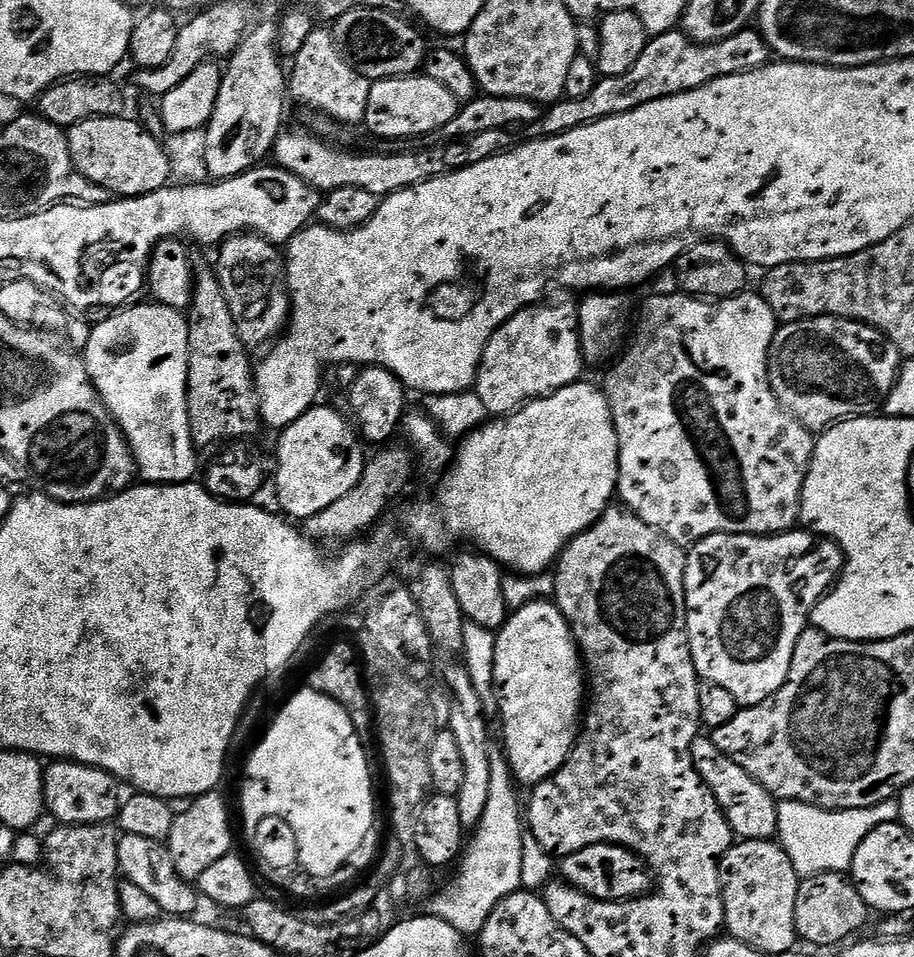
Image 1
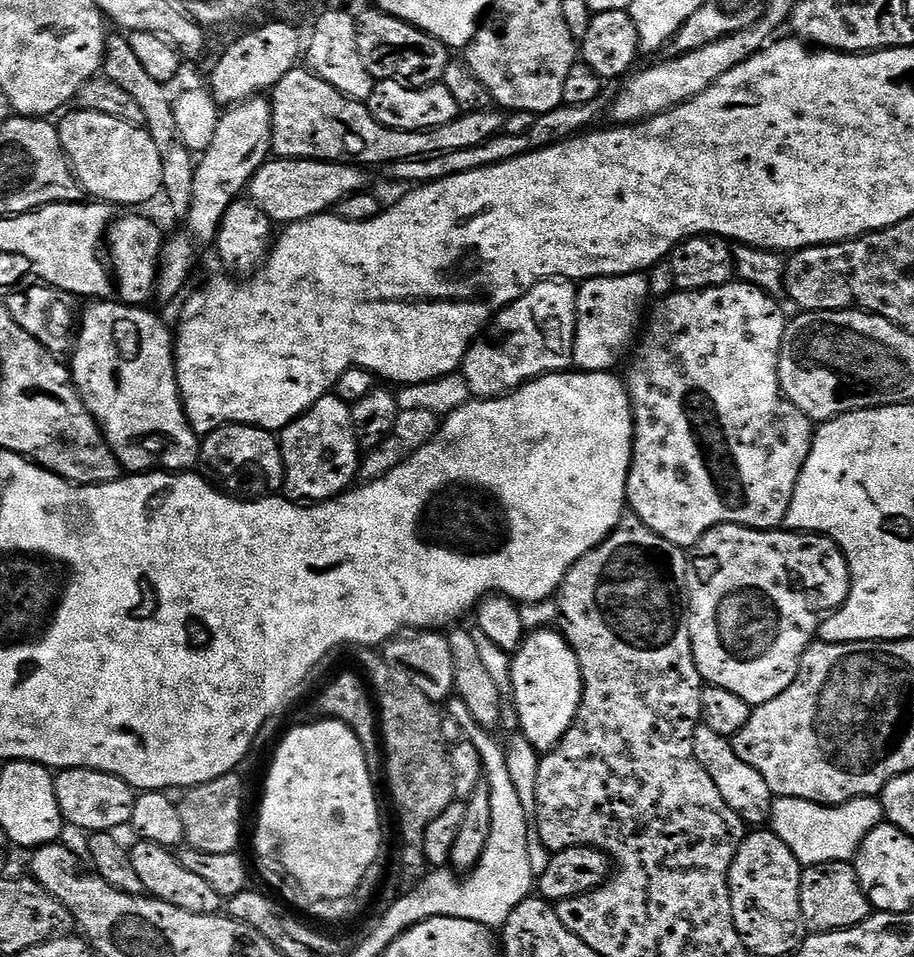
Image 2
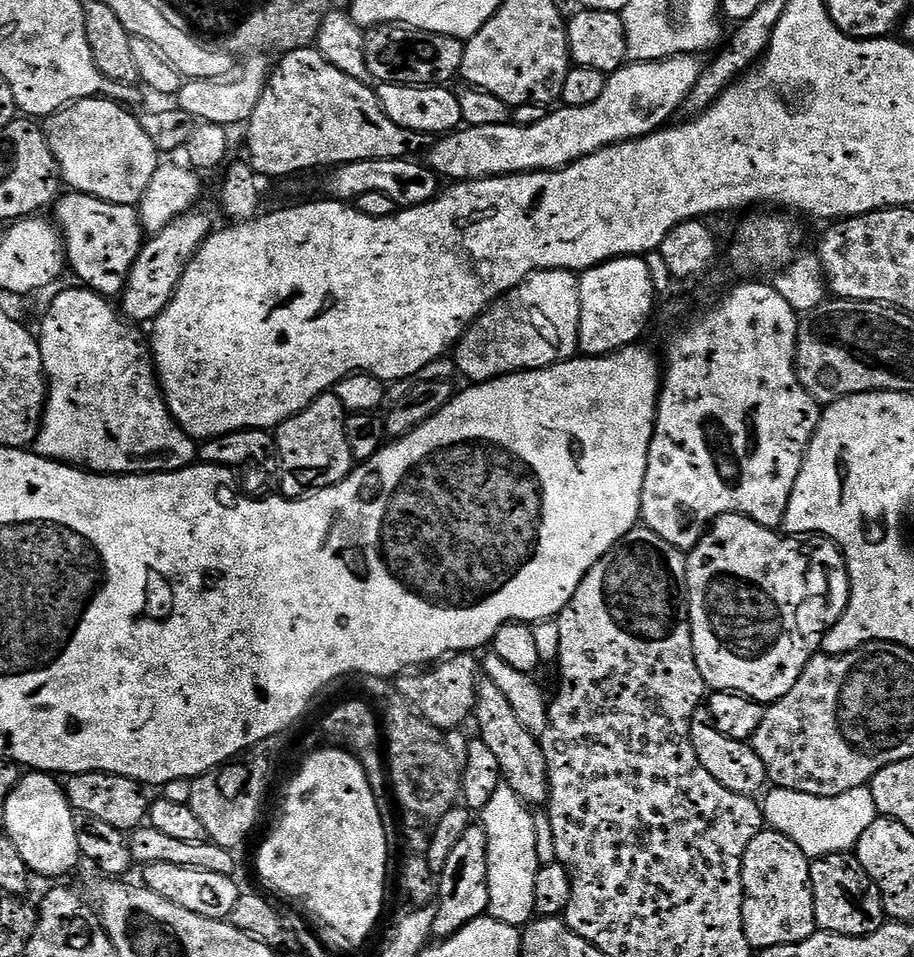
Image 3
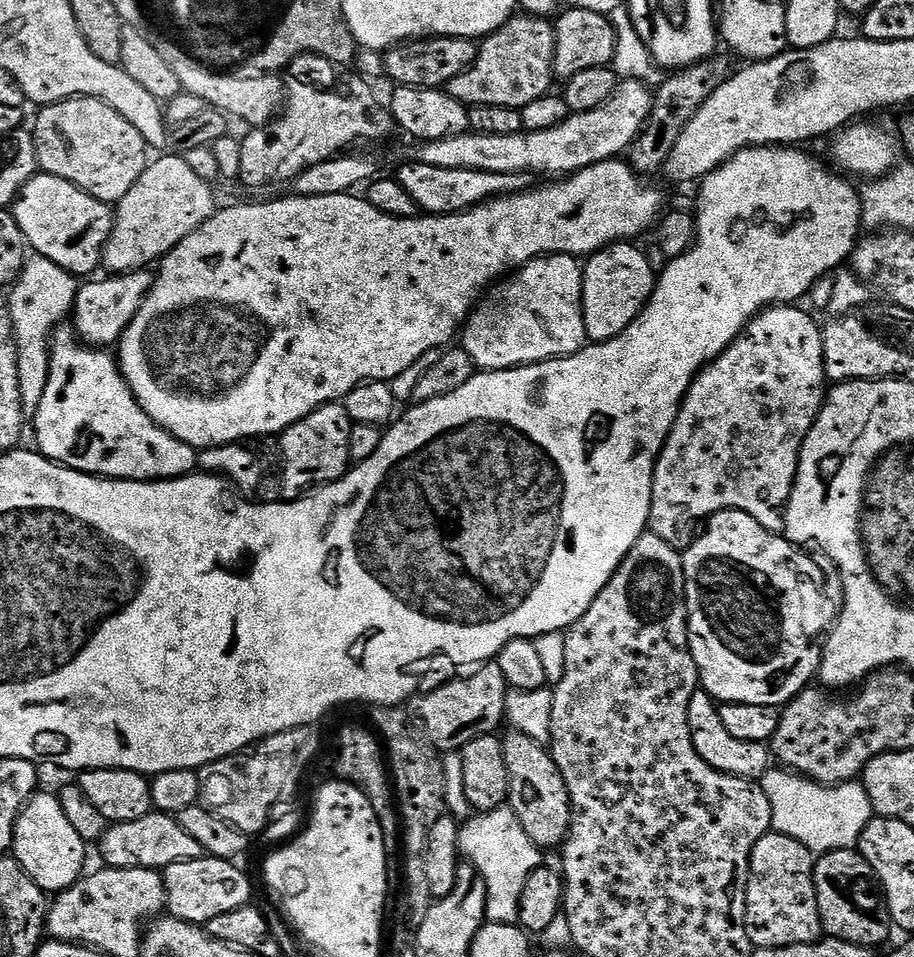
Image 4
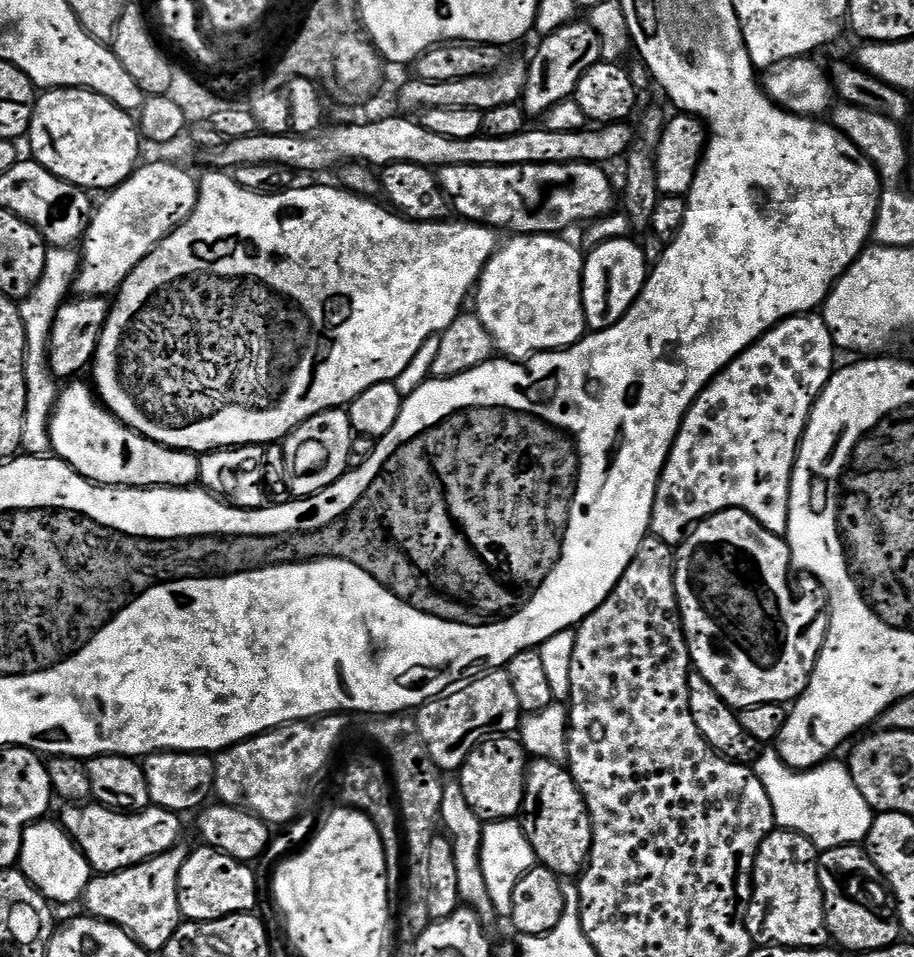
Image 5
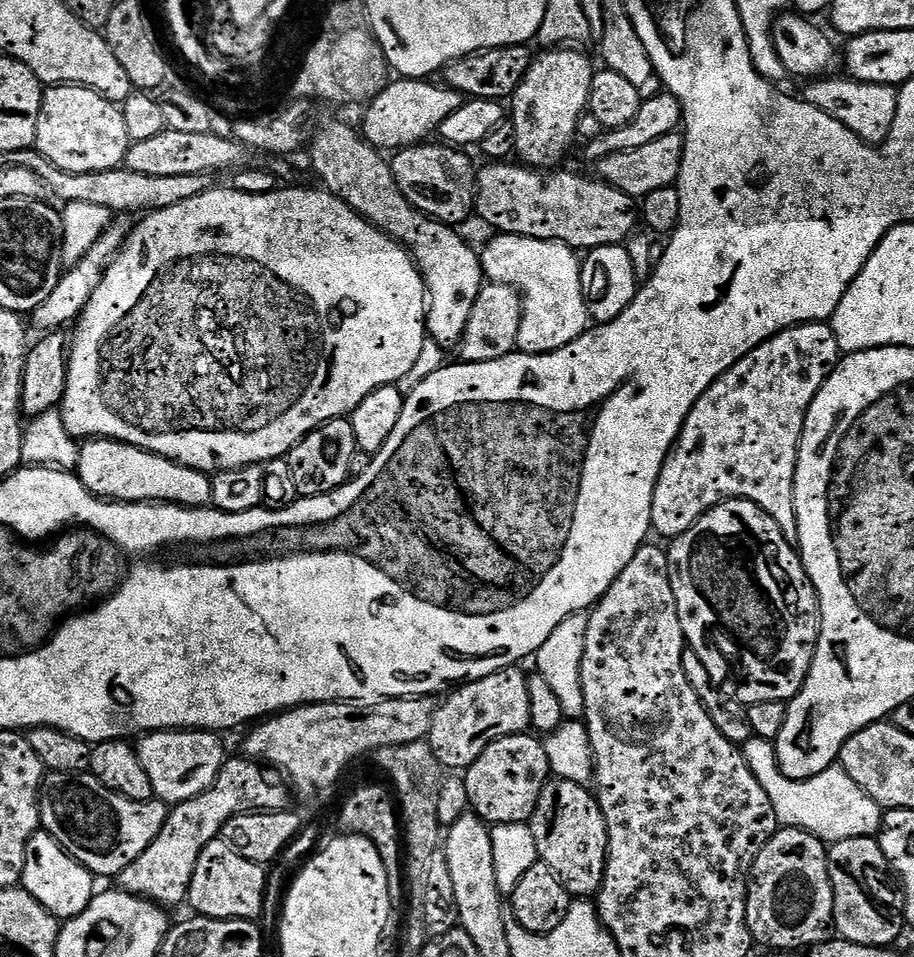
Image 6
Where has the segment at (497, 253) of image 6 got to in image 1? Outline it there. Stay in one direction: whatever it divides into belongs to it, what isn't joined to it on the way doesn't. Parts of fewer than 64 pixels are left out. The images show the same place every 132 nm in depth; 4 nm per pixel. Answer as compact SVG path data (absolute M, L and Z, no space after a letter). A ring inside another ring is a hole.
M560 290L557 293L553 300L545 299L543 302L531 304L530 307L523 308L521 312L511 316L492 335L490 342L486 342L486 350L482 354L474 391L478 394L478 398L482 398L489 417L507 418L531 400L541 400L544 396L554 394L581 379L580 371L586 368L586 361L580 350L578 304L575 299L572 301L571 291Z

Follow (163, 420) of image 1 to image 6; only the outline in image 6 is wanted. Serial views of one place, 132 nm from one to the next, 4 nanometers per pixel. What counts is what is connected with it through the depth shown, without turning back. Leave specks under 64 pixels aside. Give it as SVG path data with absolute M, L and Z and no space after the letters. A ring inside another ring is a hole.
M89 439L80 449L78 475L86 490L101 500L126 504L178 504L182 508L207 508L212 504L209 473L123 444L121 440Z

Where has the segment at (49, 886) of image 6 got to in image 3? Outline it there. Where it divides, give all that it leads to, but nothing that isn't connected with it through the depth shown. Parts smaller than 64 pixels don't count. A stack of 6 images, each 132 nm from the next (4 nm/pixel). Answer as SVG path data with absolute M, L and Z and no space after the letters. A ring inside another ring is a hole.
M28 770L14 785L11 794L6 798L6 818L2 822L3 831L14 842L18 854L22 854L22 862L26 862L29 873L40 876L64 876L76 868L76 863L81 863L78 834L74 834L76 816L68 795L64 792L64 784L55 775L46 772Z

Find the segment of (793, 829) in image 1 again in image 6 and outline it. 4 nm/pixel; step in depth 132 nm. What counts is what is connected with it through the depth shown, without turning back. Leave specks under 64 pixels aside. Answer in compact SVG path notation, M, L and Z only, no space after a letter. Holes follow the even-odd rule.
M753 738L747 740L742 751L754 778L758 778L758 786L766 790L766 798L770 798L770 806L774 806L774 814L783 827L800 828L825 842L879 833L882 819L880 805L875 804L843 768L833 766L809 780L791 780L782 774L773 741Z

